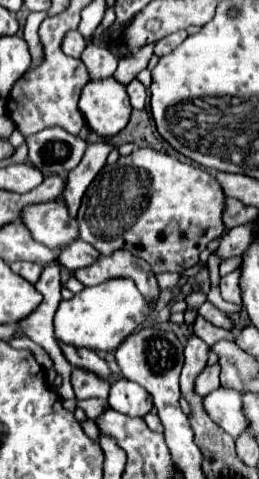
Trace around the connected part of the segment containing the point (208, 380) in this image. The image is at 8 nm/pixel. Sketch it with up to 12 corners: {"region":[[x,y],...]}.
{"region":[[205,367],[195,379],[195,395],[207,395],[219,385],[219,367]]}

